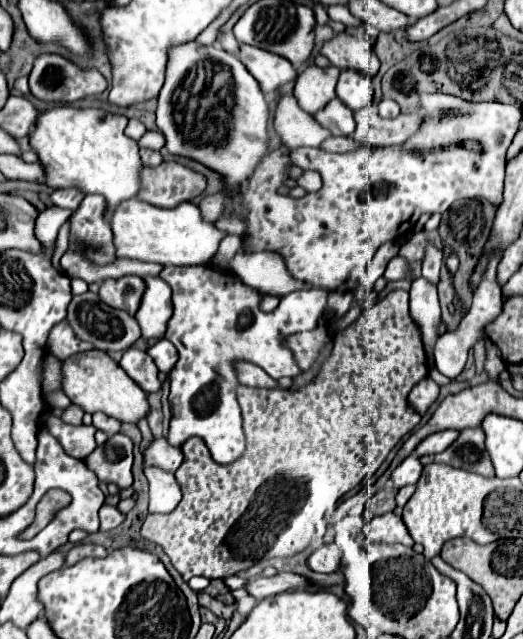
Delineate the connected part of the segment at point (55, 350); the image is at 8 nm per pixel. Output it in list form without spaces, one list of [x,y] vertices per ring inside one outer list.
[[[60,322],[60,326],[54,326],[54,332],[50,332],[50,354],[60,360],[88,350],[94,350],[94,346],[90,342],[80,340],[66,322]]]

